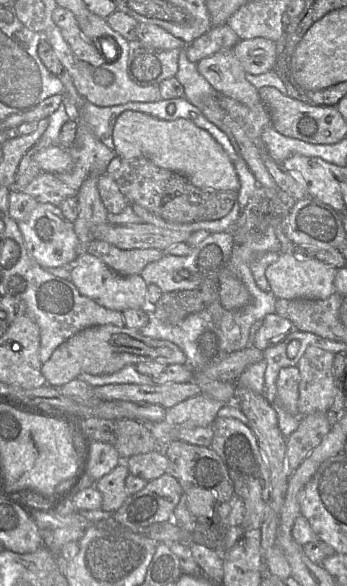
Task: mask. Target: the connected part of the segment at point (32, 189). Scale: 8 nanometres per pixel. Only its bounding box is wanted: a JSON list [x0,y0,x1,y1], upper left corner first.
[18,171,78,206]

